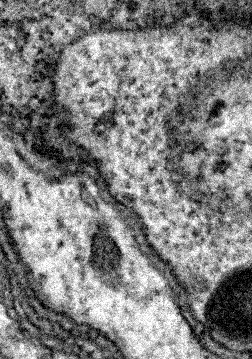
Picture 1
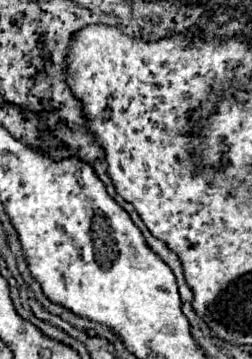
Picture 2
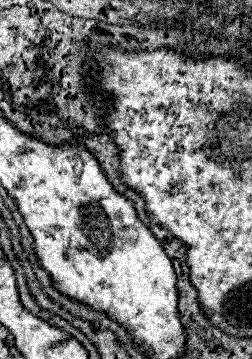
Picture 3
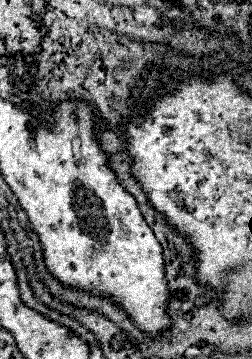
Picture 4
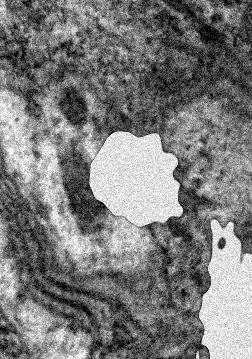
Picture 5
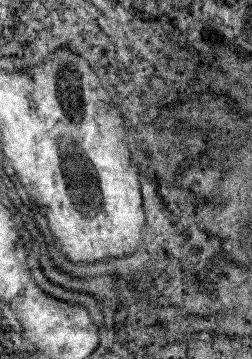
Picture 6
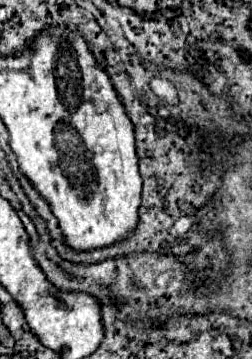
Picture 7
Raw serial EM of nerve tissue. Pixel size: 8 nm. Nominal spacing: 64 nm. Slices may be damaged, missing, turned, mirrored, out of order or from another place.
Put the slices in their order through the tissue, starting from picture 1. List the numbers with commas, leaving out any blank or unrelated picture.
1, 2, 3, 4, 5, 6, 7

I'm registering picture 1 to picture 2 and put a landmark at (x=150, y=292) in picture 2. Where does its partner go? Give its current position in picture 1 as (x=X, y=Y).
(x=151, y=297)

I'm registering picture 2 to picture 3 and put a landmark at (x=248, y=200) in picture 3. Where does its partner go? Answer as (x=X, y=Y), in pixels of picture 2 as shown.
(x=247, y=200)

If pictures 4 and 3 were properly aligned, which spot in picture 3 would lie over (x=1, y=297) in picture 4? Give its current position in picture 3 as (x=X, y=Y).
(x=3, y=292)

